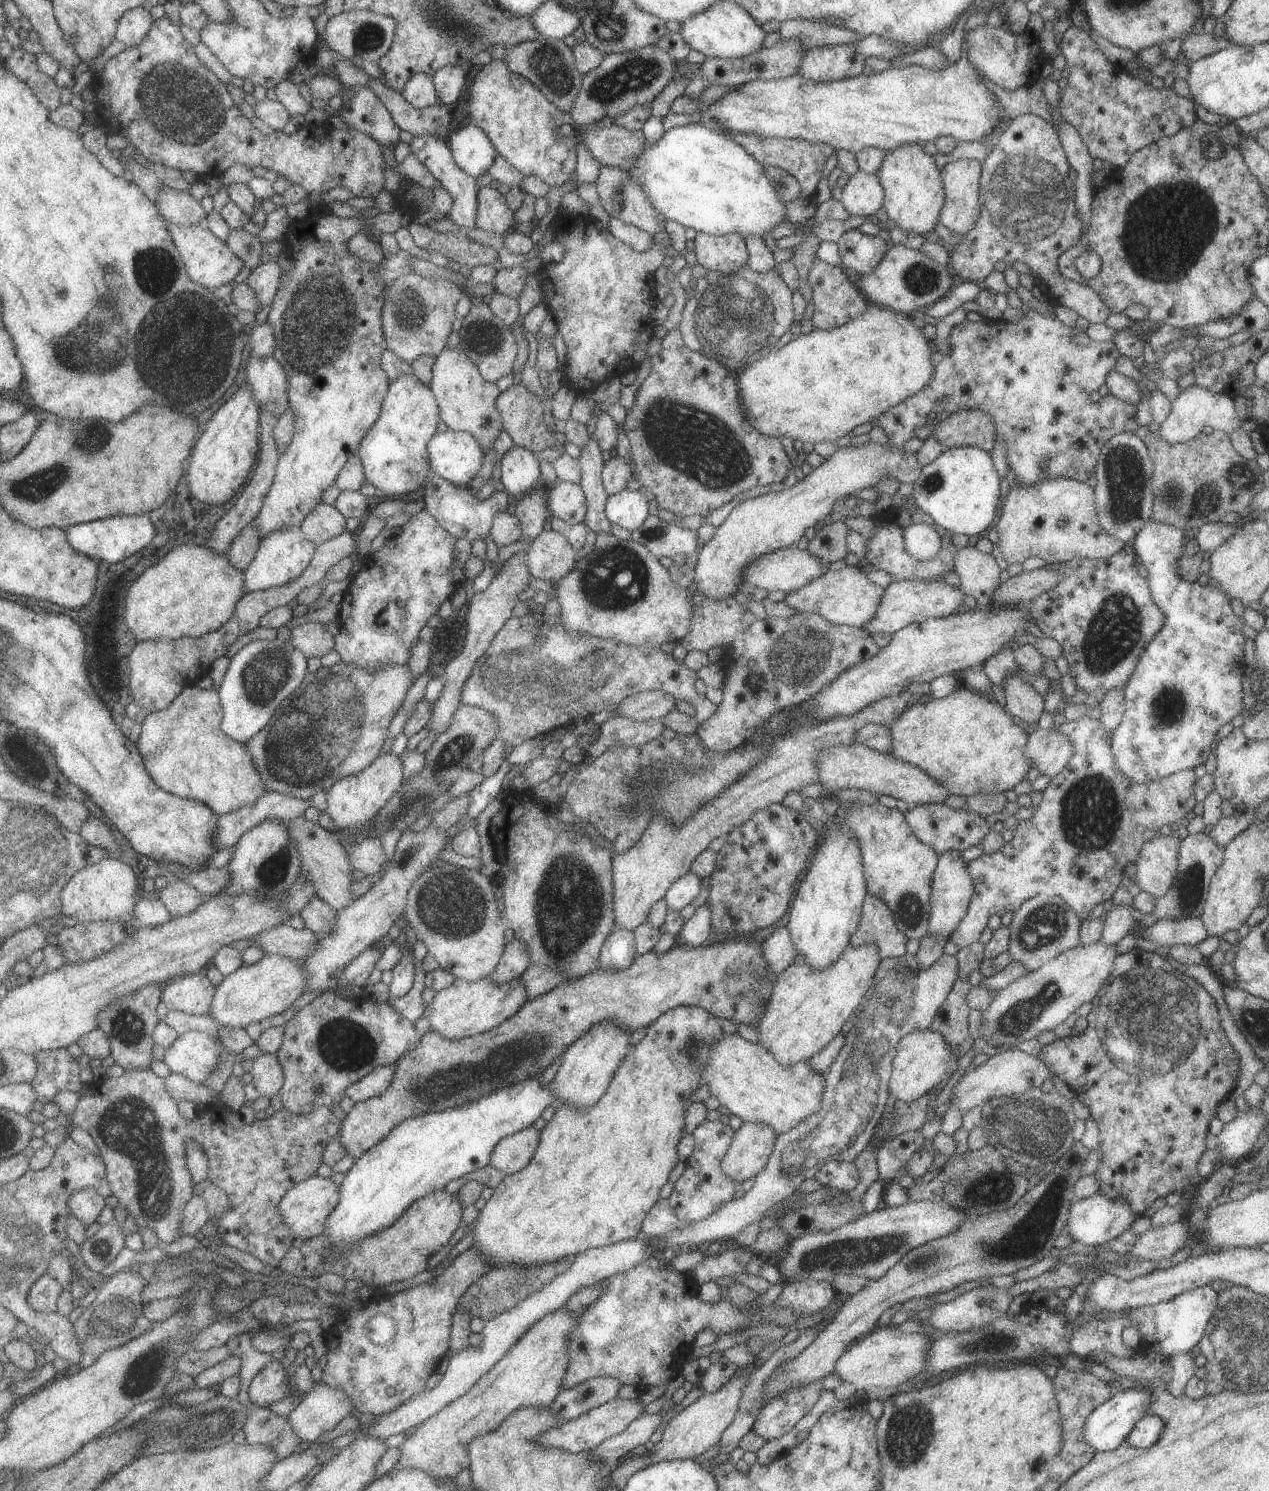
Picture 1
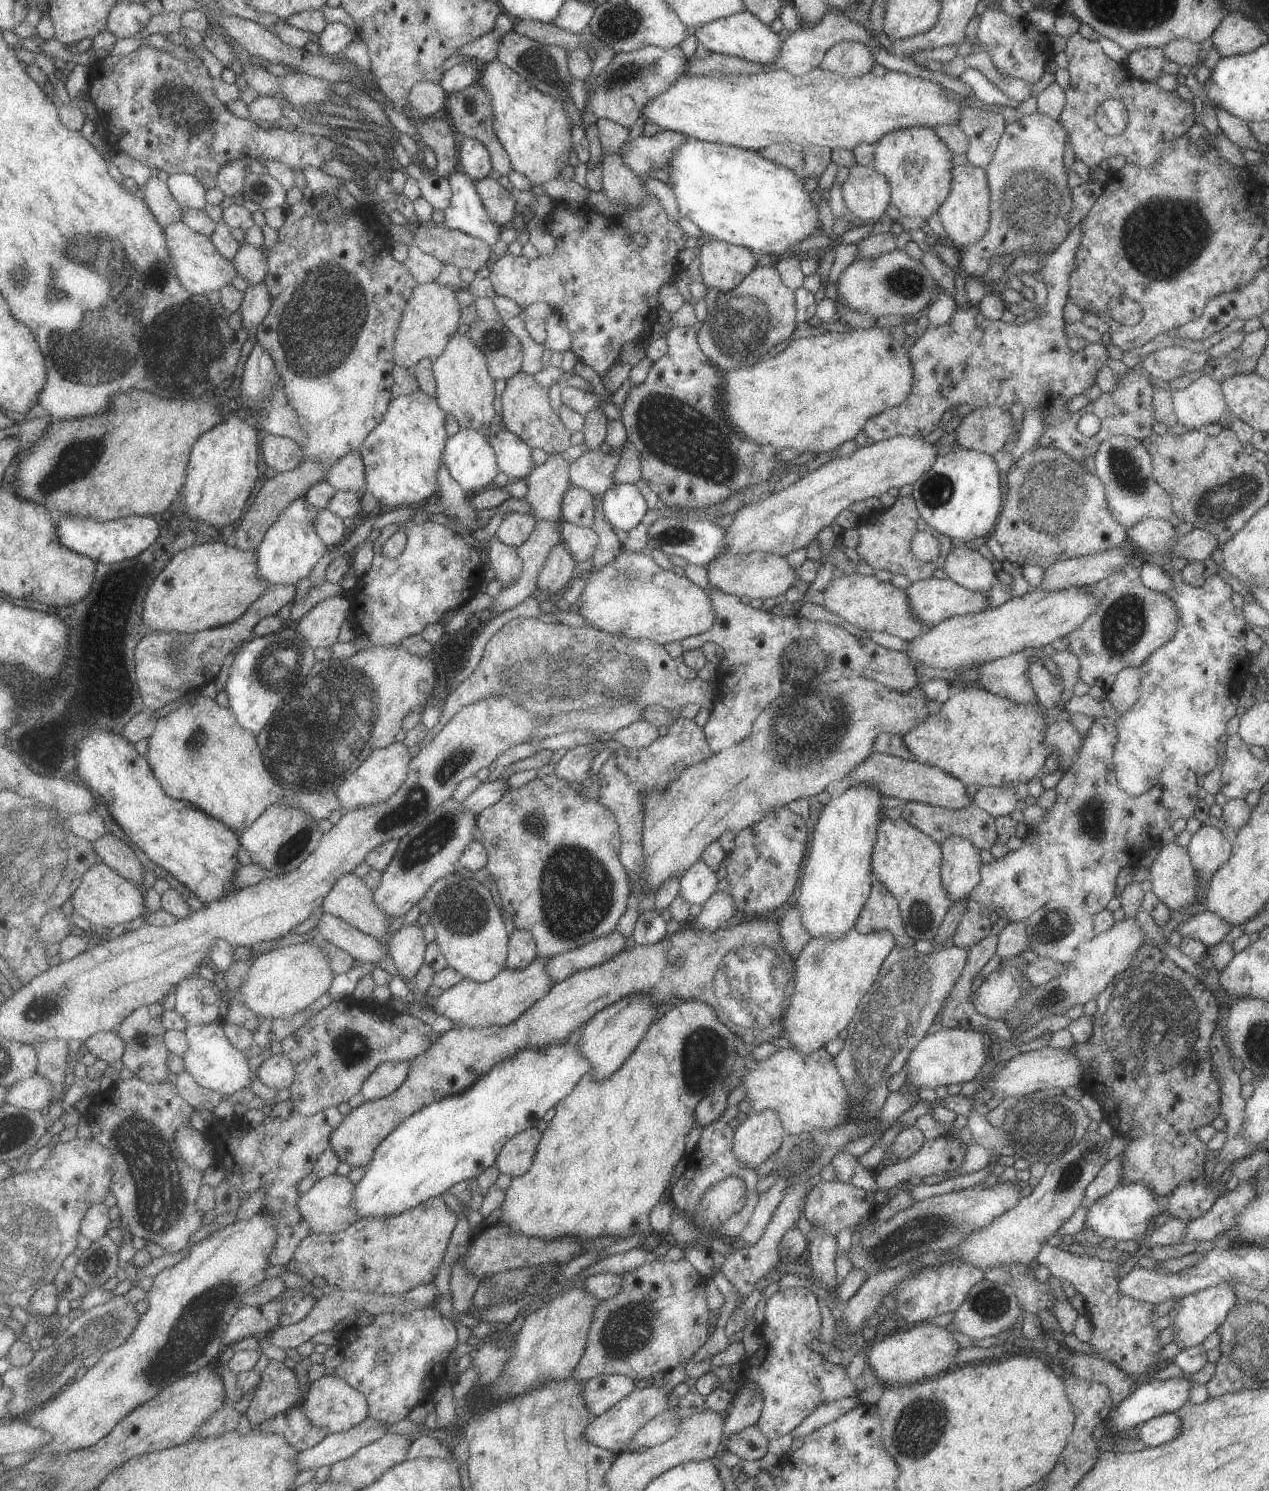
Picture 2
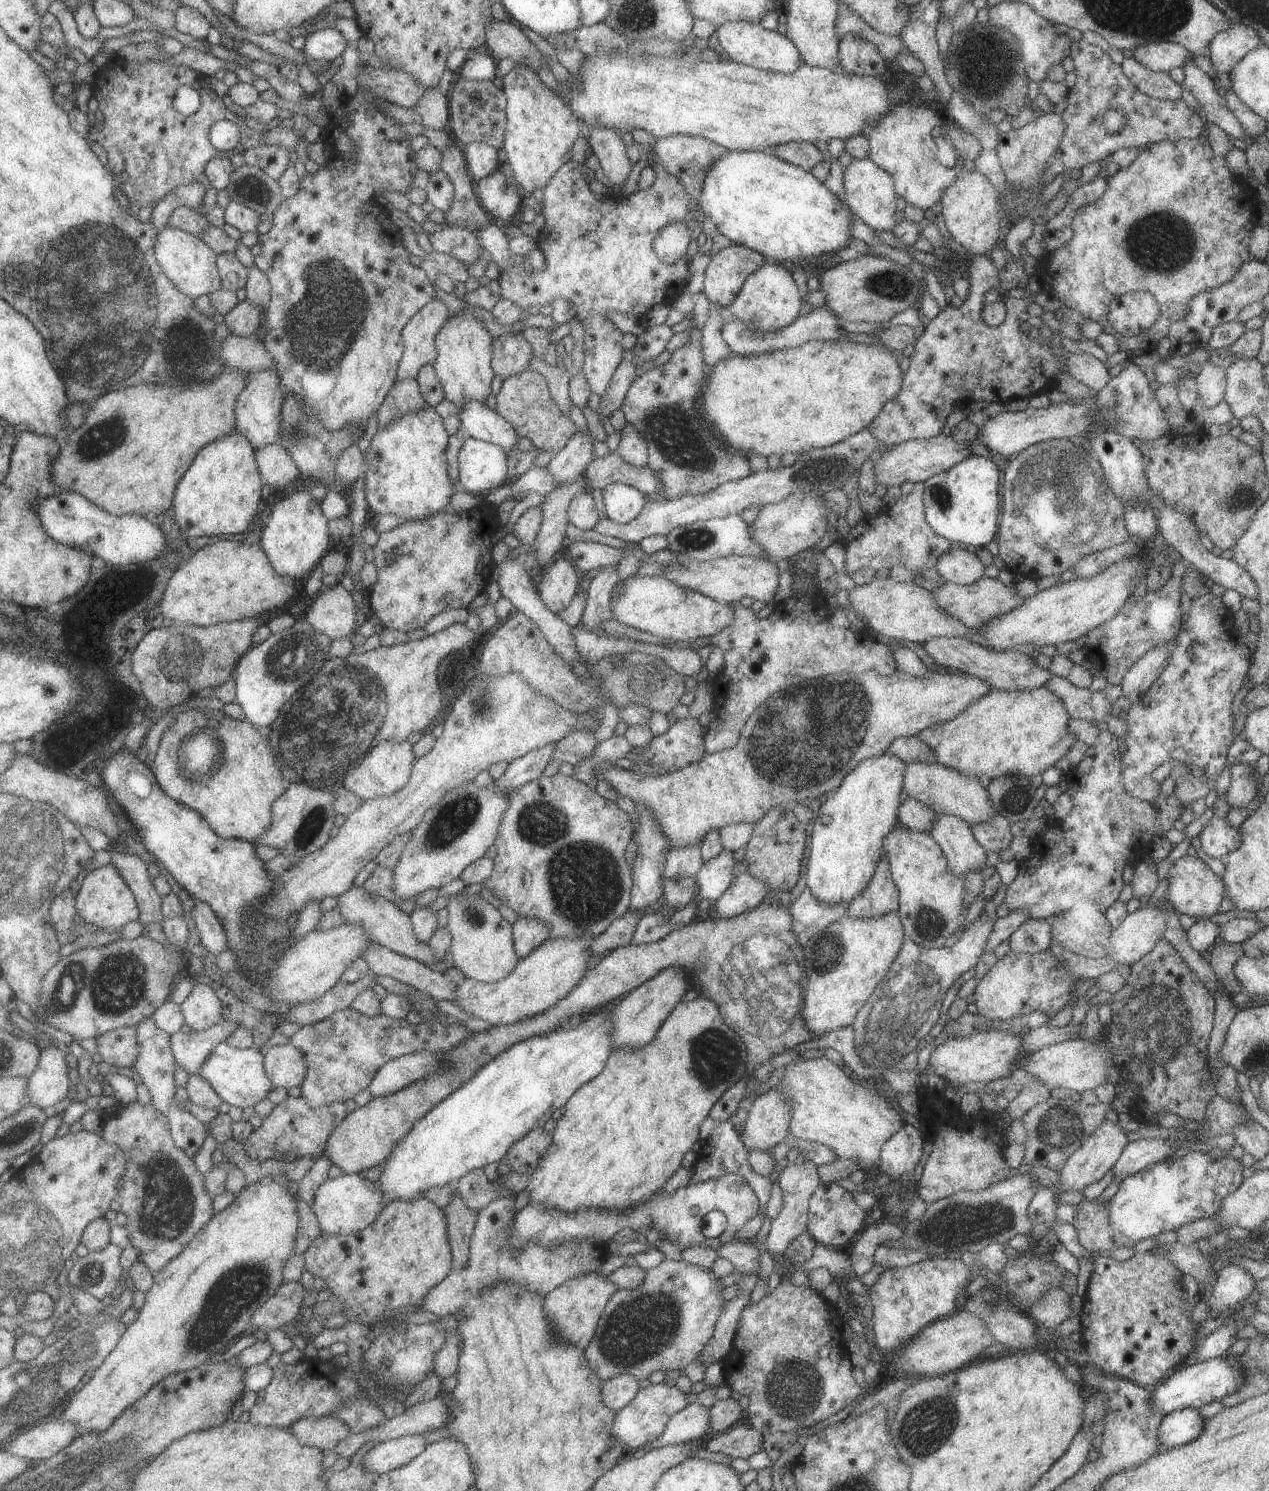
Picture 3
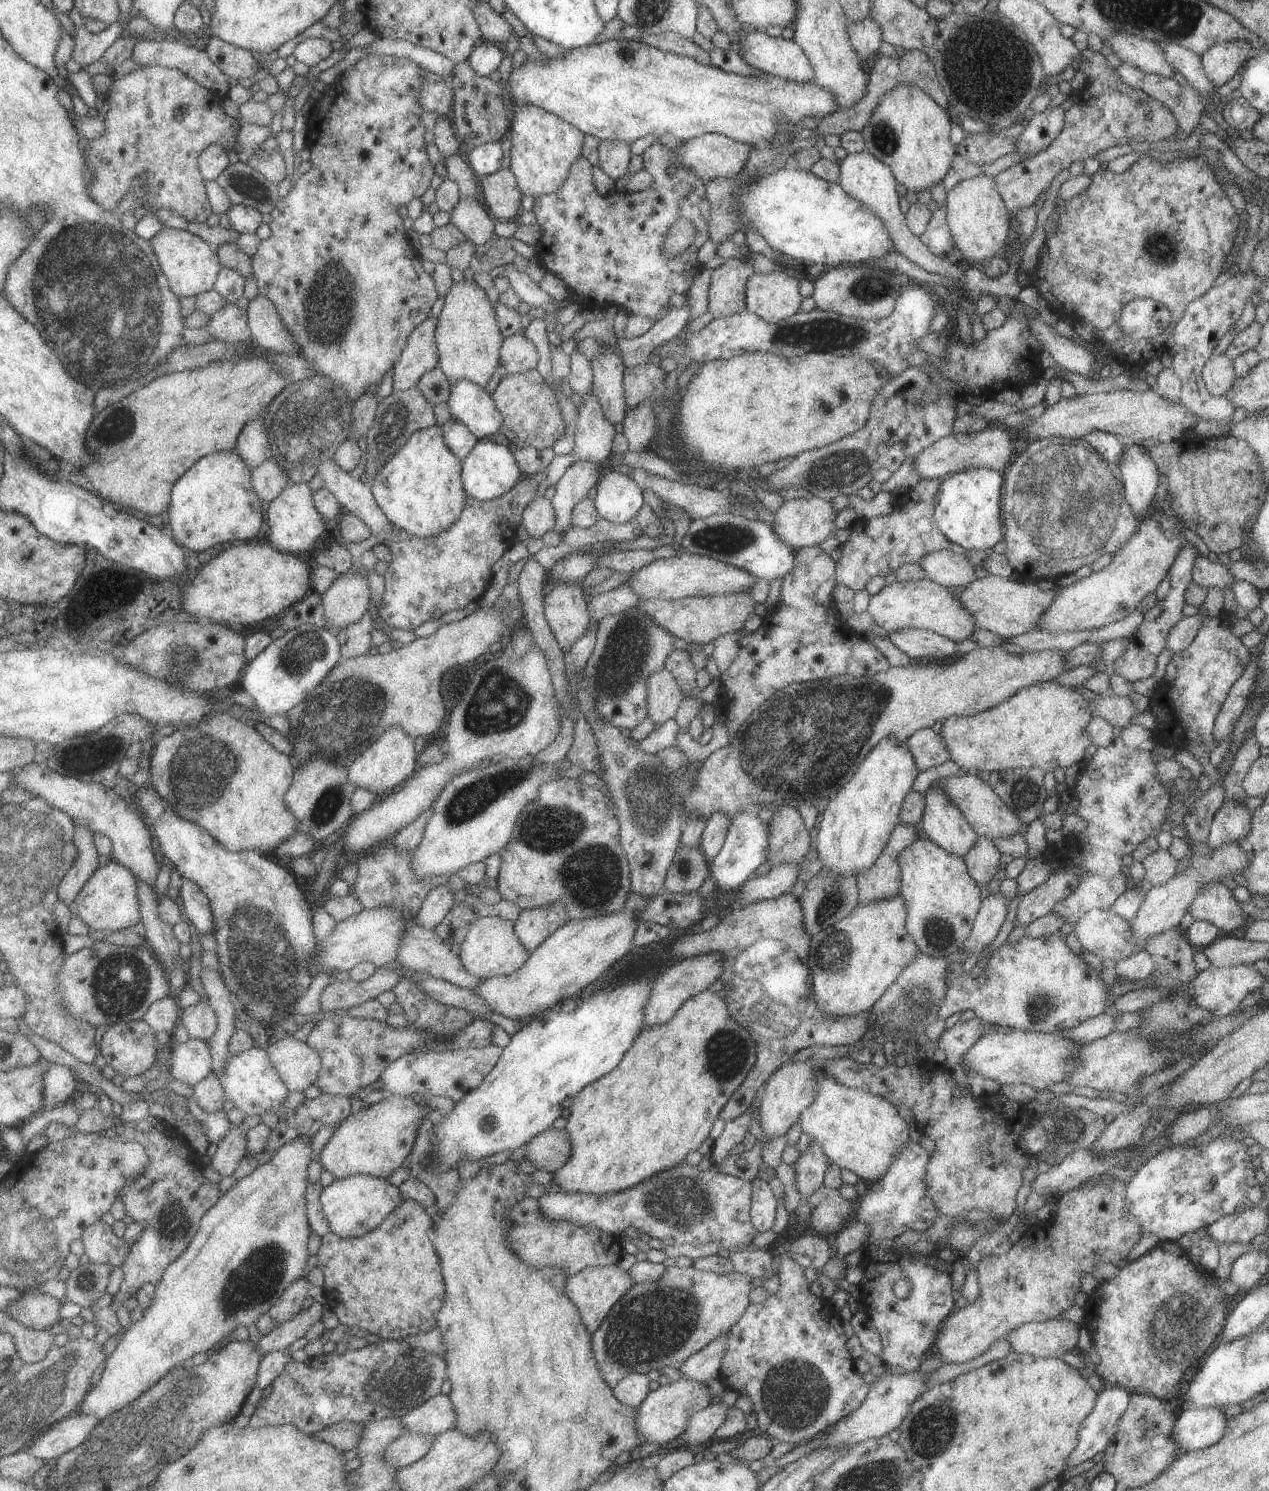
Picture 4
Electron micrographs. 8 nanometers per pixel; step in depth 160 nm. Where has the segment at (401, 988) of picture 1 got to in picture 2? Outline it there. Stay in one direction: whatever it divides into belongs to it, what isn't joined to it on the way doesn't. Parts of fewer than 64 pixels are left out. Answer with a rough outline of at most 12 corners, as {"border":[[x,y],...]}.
{"border":[[418,922],[389,940],[399,976],[412,978],[424,964],[426,940]]}

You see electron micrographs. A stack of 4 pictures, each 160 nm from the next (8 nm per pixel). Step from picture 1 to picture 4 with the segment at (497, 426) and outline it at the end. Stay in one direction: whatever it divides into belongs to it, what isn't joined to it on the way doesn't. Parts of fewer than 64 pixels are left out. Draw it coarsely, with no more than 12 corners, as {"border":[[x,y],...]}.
{"border":[[453,283],[435,330],[450,385],[485,387],[505,339],[495,305]]}

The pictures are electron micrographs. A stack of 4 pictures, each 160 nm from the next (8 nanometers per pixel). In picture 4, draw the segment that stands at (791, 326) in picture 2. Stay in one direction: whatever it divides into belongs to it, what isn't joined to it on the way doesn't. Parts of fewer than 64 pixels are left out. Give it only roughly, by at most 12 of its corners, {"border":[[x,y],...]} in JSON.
{"border":[[752,274],[747,312],[780,322],[800,311],[799,280]]}

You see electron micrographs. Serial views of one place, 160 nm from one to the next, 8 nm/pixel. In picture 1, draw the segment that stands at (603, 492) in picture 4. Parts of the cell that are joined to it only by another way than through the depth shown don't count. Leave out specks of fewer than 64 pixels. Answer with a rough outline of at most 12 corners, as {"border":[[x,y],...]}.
{"border":[[643,490],[607,498],[605,514],[632,532],[650,515]]}

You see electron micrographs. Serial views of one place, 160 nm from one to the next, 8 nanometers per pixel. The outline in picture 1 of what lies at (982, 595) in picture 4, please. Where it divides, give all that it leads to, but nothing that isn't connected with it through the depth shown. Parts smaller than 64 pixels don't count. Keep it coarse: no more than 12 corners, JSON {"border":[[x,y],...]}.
{"border":[[893,581],[862,630],[892,635],[954,615],[961,588],[945,581]]}

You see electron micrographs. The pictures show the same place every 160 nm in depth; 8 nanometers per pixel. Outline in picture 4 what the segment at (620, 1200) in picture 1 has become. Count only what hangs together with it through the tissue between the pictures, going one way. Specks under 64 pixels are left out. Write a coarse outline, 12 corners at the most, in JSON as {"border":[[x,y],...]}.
{"border":[[709,989],[574,1097],[560,1191],[684,1161],[755,1065]]}

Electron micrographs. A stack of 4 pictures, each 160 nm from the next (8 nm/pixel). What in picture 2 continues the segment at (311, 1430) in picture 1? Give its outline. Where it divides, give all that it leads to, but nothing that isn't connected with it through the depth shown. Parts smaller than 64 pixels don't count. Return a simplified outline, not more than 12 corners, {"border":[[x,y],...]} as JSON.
{"border":[[344,1379],[310,1382],[302,1405],[314,1426],[347,1431],[369,1416]]}

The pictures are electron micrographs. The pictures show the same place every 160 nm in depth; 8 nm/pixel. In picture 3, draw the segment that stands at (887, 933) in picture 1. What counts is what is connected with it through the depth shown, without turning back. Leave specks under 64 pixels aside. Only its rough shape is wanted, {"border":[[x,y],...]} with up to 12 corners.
{"border":[[883,853],[868,886],[849,902],[861,919],[898,910],[899,890]]}

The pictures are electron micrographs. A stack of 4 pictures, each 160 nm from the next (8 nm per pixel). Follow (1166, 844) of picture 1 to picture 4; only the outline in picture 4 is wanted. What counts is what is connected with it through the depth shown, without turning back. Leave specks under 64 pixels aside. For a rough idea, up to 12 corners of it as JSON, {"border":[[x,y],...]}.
{"border":[[1220,881],[1189,906],[1195,920],[1236,932],[1253,919]]}

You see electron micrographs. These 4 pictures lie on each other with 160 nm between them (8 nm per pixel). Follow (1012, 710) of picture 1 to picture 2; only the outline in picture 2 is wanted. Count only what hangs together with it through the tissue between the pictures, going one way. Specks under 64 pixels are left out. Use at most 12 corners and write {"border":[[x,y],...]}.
{"border":[[1024,650],[981,664],[979,686],[1036,703]]}

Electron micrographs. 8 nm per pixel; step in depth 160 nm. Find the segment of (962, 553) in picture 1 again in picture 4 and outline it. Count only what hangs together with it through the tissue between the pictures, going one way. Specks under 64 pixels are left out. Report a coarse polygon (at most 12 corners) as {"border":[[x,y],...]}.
{"border":[[929,552],[919,565],[926,577],[948,588],[976,580],[966,554]]}

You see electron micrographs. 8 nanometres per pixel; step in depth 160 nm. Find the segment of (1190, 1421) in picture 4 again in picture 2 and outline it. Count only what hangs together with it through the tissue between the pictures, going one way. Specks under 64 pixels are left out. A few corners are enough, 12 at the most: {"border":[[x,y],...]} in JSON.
{"border":[[1166,1413],[1139,1426],[1139,1439],[1155,1447],[1178,1436],[1182,1419]]}

